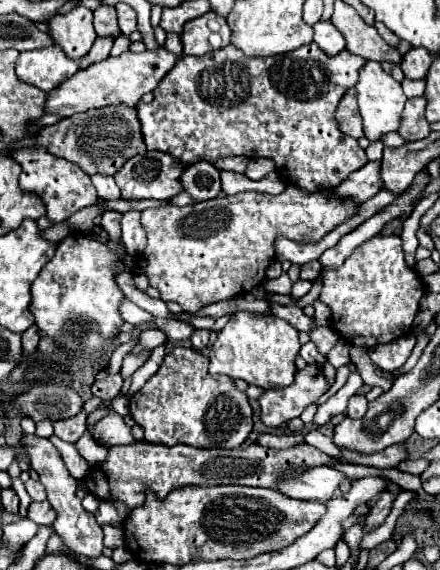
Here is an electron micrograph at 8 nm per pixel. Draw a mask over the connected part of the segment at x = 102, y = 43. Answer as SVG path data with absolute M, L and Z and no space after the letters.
M97 38L95 44L93 44L93 48L89 50L89 54L87 54L85 58L81 58L79 68L87 68L89 64L107 58L107 56L109 56L109 50L111 50L111 46L113 46L113 40L115 40L115 38Z

